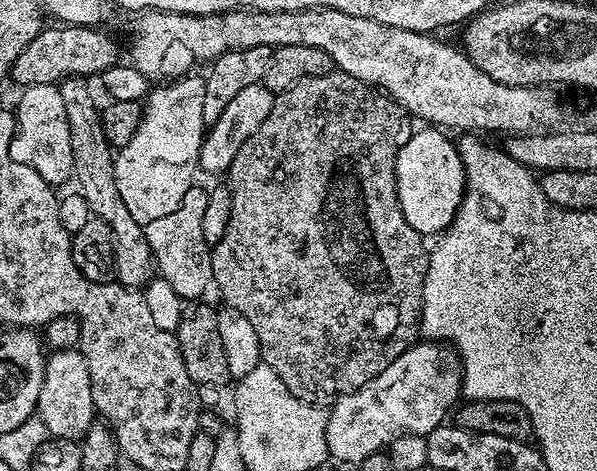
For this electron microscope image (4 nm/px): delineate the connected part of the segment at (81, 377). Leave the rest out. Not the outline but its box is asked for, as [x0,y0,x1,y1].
[35,349,95,440]

